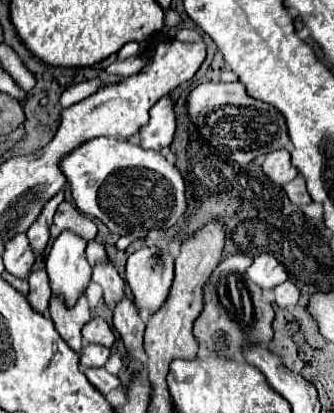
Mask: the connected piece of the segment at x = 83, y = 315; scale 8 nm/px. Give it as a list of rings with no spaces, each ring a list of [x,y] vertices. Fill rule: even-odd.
[[[82,295],[78,299],[78,303],[72,309],[66,309],[62,299],[52,297],[50,299],[50,317],[54,321],[56,331],[60,333],[60,337],[68,343],[70,349],[74,349],[78,355],[82,353],[82,327],[90,321],[90,311],[88,311],[88,301]]]

